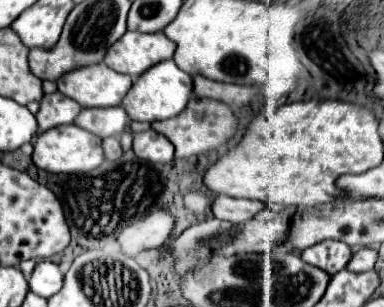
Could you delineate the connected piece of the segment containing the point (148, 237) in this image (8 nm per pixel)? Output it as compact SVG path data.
M169 210L153 212L141 218L139 222L133 222L127 228L123 228L123 232L119 234L121 250L127 256L135 256L143 250L159 248L169 240L173 228L175 228L175 216Z

